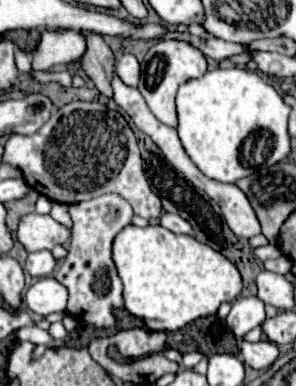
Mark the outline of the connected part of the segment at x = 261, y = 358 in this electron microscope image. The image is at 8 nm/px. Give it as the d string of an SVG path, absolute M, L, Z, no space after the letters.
M258 341L258 343L242 343L240 353L246 365L252 369L268 369L278 359L278 347L270 341Z

